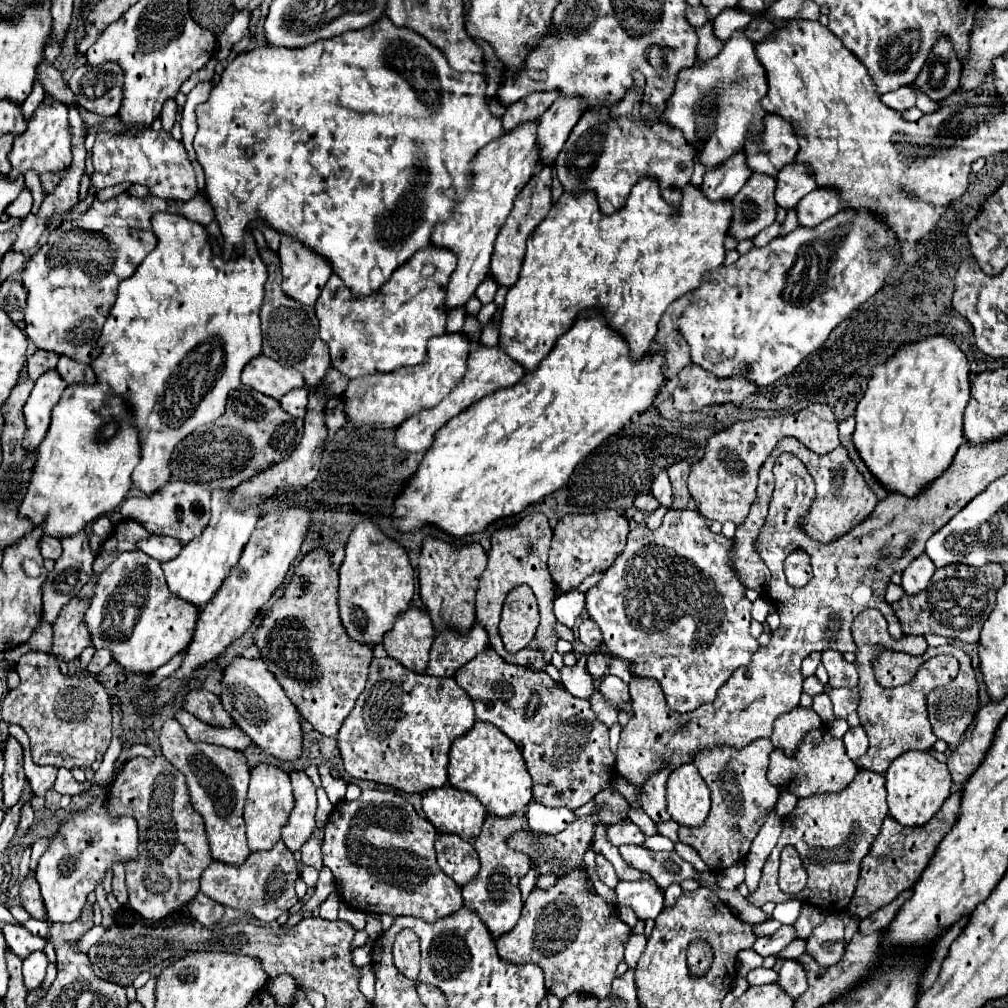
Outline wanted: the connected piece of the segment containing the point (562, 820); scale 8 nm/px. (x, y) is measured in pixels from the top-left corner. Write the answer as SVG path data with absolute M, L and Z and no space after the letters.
M530 802L528 820L530 830L536 834L558 834L574 820L574 814L566 807L551 808L540 802Z

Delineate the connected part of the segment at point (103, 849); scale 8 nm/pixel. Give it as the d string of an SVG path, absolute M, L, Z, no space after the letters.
M98 800L76 816L72 816L66 824L60 826L54 842L44 852L38 862L36 878L40 884L40 894L46 908L46 922L74 922L80 918L80 912L86 904L86 896L102 882L104 872L112 868L114 862L124 862L136 858L138 844L138 828L134 818L118 818L112 820L104 800Z

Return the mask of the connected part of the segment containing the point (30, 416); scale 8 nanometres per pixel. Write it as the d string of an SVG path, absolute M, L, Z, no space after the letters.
M56 368L44 372L36 380L36 386L24 406L24 418L28 424L28 434L24 440L26 450L38 448L38 444L44 440L50 426L50 412L60 402L66 386L66 380Z

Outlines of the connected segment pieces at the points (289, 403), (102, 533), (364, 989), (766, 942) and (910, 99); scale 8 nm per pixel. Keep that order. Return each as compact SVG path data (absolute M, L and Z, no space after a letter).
M296 388L296 390L290 390L288 394L282 396L280 400L282 404L282 410L292 414L292 416L298 416L298 418L304 418L306 414L306 404L308 404L308 388Z
M104 515L95 520L92 524L92 532L95 535L98 535L100 537L106 537L110 535L110 533L113 530L113 525L110 521L110 519Z
M366 965L361 969L359 988L369 1003L375 998L375 973L372 965Z
M780 926L780 930L772 936L762 936L752 946L760 956L778 956L792 940L796 940L796 928L794 926Z
M900 86L898 90L886 92L886 94L882 96L882 102L884 102L886 106L890 106L892 110L896 110L896 112L902 114L904 110L908 110L908 108L914 106L916 94L914 94L914 90L912 90L910 86Z

